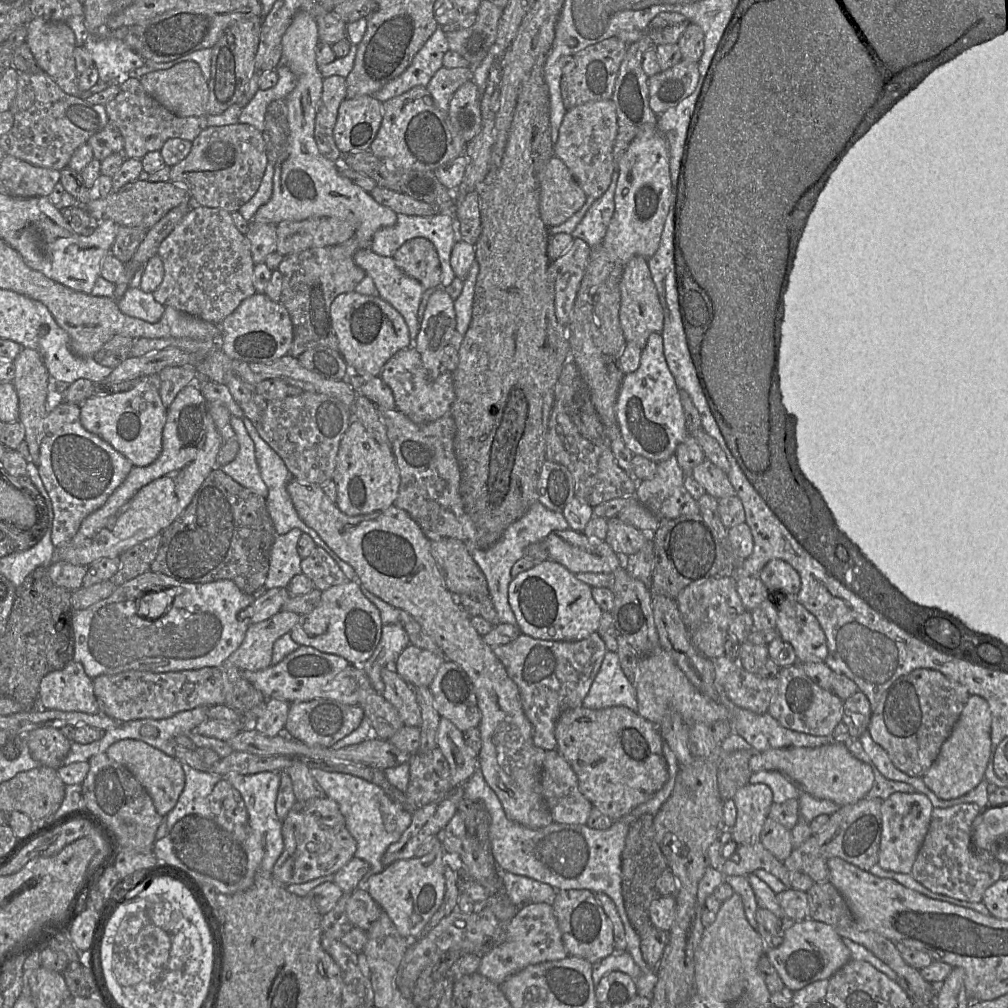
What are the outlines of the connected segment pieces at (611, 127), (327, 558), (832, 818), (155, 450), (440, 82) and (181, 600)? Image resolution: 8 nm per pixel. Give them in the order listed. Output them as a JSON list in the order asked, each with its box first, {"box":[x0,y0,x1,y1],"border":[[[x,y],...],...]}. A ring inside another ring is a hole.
[{"box":[553,101,618,198],"border":[[[613,101],[588,102],[567,110],[559,129],[557,142],[553,145],[555,156],[567,166],[586,197],[600,198],[608,189],[614,172],[613,148],[618,133],[617,115]]]},{"box":[301,546,350,591],"border":[[[317,546],[310,556],[301,560],[301,571],[320,591],[350,581],[333,558]]]},{"box":[783,798,883,883],"border":[[[863,798],[855,803],[839,808],[829,816],[827,824],[819,832],[812,834],[803,844],[792,850],[783,861],[790,872],[808,875],[814,883],[828,882],[830,872],[827,862],[832,857],[839,857],[862,870],[878,863],[878,853],[882,831],[881,803],[883,800]]]},{"box":[80,380,167,467],"border":[[[143,380],[127,391],[91,396],[81,405],[80,421],[86,430],[109,443],[134,466],[145,467],[156,461],[162,451],[167,413],[159,389]]]},{"box":[427,68,473,113],"border":[[[440,68],[431,78],[427,89],[438,109],[447,113],[449,103],[456,90],[465,82],[473,78],[473,68]]]},{"box":[72,571,254,679],"border":[[[147,571],[116,587],[112,595],[86,609],[72,611],[74,637],[73,660],[82,664],[91,679],[100,675],[114,675],[130,670],[152,673],[198,670],[204,667],[221,668],[225,660],[241,645],[250,626],[247,611],[254,595],[243,593],[232,581],[183,583],[161,573]],[[165,590],[165,610],[158,618],[144,606],[144,598],[152,592]]]}]

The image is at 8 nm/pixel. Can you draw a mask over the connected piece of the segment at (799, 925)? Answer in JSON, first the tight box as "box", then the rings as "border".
{"box":[766,918,852,992],"border":[[[810,918],[788,923],[783,942],[780,946],[768,950],[766,955],[785,987],[793,992],[813,982],[830,979],[852,960],[850,950],[835,929],[826,923]]]}

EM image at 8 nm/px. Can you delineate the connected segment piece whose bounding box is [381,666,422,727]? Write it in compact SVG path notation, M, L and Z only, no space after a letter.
M395 666L384 667L381 678L384 683L383 696L397 710L403 725L420 727L422 717L415 689L399 676Z

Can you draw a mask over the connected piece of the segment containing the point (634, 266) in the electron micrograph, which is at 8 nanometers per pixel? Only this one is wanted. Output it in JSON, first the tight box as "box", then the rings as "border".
{"box":[619,256,663,349],"border":[[[642,256],[632,257],[623,267],[619,319],[626,342],[634,342],[641,349],[645,347],[651,333],[661,333],[663,329],[663,309],[647,259]]]}

